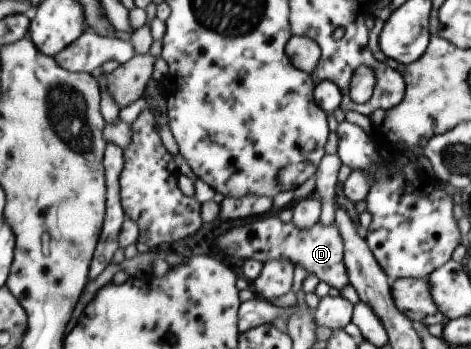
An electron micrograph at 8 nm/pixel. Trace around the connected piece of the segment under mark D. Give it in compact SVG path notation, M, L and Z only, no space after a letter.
M276 215L254 217L252 222L226 229L216 239L216 247L227 260L233 257L252 259L264 265L268 261L286 259L292 265L302 265L307 274L314 275L316 279L339 292L349 283L343 265L343 242L334 223L322 225L320 221L316 221L310 229L298 229L296 225L292 225L292 221L283 223Z

